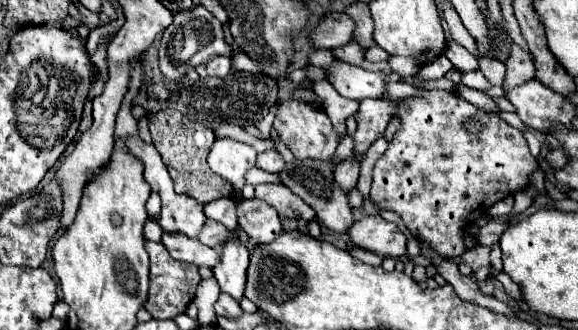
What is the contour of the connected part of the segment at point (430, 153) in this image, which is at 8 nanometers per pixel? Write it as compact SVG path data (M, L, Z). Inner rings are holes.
M428 91L424 97L408 97L406 101L410 101L410 105L406 105L402 113L393 115L402 119L402 125L394 133L386 153L374 165L370 199L378 209L400 215L408 231L430 245L440 257L456 259L466 251L462 241L464 229L486 215L496 201L524 189L530 173L538 167L538 161L528 153L528 143L520 129L504 123L496 113L486 113L474 107L458 95L448 91ZM466 119L478 119L484 125L478 137L464 129L462 123Z

